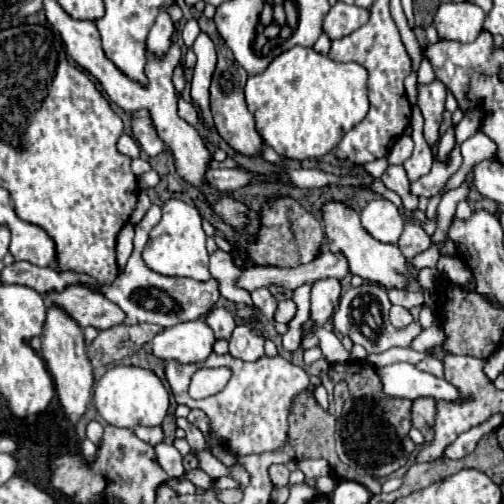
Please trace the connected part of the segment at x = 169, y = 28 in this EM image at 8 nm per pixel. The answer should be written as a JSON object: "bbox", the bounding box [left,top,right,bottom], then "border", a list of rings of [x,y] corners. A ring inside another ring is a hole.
{"bbox":[148,10,174,60],"border":[[[160,10],[156,16],[156,22],[148,34],[148,52],[156,58],[162,60],[164,54],[170,48],[170,36],[174,32],[174,22],[166,10]]]}

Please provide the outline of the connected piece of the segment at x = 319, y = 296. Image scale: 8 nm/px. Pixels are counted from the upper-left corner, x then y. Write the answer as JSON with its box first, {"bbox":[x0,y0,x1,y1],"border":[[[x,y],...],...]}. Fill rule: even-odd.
{"bbox":[310,278,340,324],"border":[[[338,278],[316,280],[312,286],[312,294],[310,294],[312,320],[316,320],[318,324],[328,322],[334,312],[334,306],[338,304],[338,298],[340,298],[340,280]]]}

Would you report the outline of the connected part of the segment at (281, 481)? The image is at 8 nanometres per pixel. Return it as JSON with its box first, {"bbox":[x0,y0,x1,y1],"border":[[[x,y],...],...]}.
{"bbox":[268,464,290,486],"border":[[[272,464],[268,468],[268,472],[270,472],[270,480],[272,480],[274,486],[288,486],[290,472],[288,472],[288,468],[284,464]]]}

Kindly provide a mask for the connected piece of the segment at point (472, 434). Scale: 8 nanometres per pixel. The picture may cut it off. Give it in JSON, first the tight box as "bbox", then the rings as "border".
{"bbox":[444,414,502,460],"border":[[[500,414],[500,416],[492,416],[492,420],[488,420],[486,424],[476,426],[476,428],[472,428],[472,430],[460,434],[452,444],[446,446],[446,450],[444,450],[444,458],[460,460],[460,458],[468,456],[468,454],[476,448],[476,442],[478,442],[484,434],[488,434],[490,430],[494,430],[494,428],[500,426],[500,424],[502,424],[502,414]]]}

